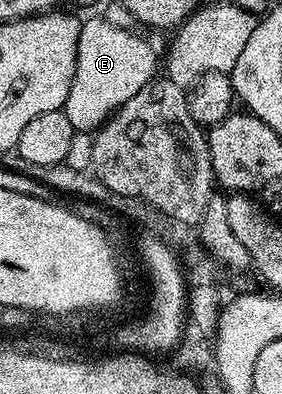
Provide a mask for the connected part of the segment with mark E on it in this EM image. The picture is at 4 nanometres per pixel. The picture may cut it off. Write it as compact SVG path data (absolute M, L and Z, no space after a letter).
M85 18L81 23L79 46L76 50L76 68L71 90L63 111L67 114L76 133L91 134L99 130L118 108L135 96L143 86L156 77L159 54L143 38L101 18Z

